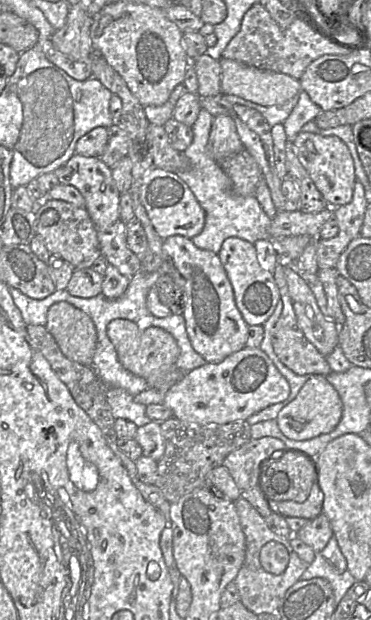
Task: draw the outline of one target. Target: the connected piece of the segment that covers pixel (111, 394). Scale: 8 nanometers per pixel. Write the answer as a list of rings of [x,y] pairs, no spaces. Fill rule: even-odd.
[[[109,387],[106,390],[106,398],[115,420],[129,420],[138,427],[151,421],[146,415],[146,406],[136,402],[134,396],[126,391]]]

